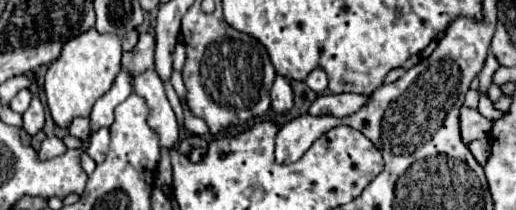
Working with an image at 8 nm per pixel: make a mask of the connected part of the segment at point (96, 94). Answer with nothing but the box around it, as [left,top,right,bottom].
[44,28,120,128]

